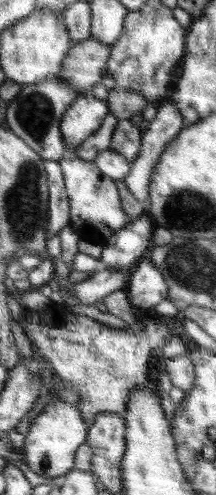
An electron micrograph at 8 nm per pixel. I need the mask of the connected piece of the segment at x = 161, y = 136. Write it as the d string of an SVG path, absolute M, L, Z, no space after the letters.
M167 99L157 108L155 118L142 134L141 147L130 173L123 178L131 195L143 204L148 202L150 179L163 150L184 128L182 115L172 101Z

